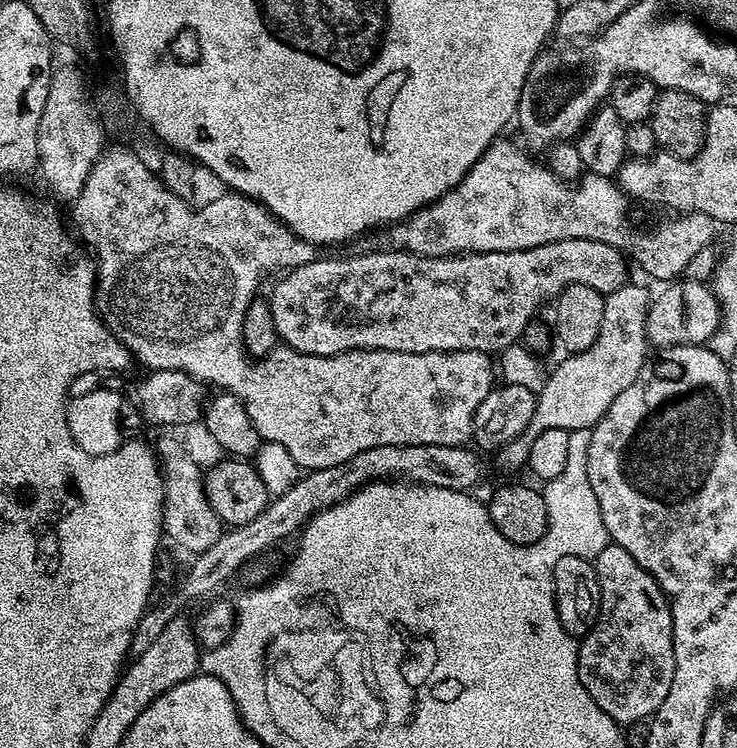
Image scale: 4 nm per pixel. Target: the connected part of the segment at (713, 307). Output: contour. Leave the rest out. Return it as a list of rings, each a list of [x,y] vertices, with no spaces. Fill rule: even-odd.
[[[678,280],[667,285],[660,297],[649,303],[647,312],[647,338],[657,349],[678,345],[707,343],[720,325],[720,304],[711,287],[701,281]]]

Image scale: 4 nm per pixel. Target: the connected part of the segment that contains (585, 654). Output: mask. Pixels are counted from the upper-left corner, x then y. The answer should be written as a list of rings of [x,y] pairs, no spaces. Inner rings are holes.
[[[609,542],[602,550],[602,554],[596,556],[594,567],[596,570],[596,581],[600,587],[600,614],[596,621],[593,622],[592,627],[579,641],[578,655],[580,665],[578,666],[578,678],[582,678],[582,686],[586,686],[592,701],[606,714],[610,714],[610,718],[614,718],[617,724],[627,726],[627,724],[636,724],[639,720],[647,721],[658,710],[658,706],[662,706],[662,702],[666,702],[666,694],[670,694],[670,682],[674,682],[676,663],[674,662],[672,610],[669,597],[665,596],[662,589],[660,589],[659,582],[642,566],[638,566],[638,562],[634,562],[634,558],[630,558],[630,554],[626,554],[626,550],[622,550],[622,546]]]

